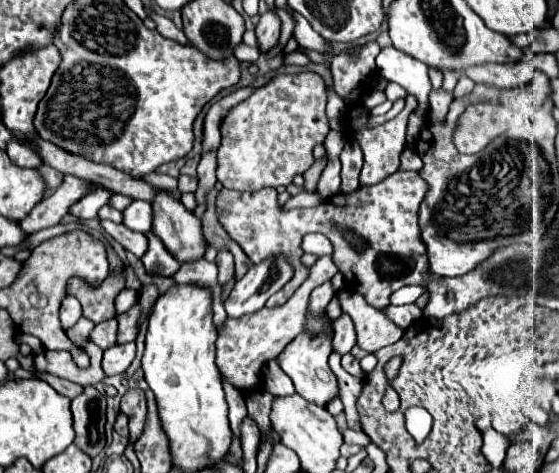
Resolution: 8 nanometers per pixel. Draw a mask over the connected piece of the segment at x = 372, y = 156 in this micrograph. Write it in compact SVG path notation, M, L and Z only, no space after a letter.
M408 95L404 109L402 109L394 119L386 121L384 125L378 125L378 127L374 127L374 129L368 129L368 127L366 127L368 113L350 123L350 131L354 131L354 137L358 139L358 143L360 143L360 147L362 147L362 153L364 153L364 164L359 176L360 187L374 185L382 181L386 175L392 175L394 171L398 171L398 157L400 157L402 147L404 147L404 141L406 141L408 115L410 115L414 109L416 109L416 99L412 99L412 95Z

